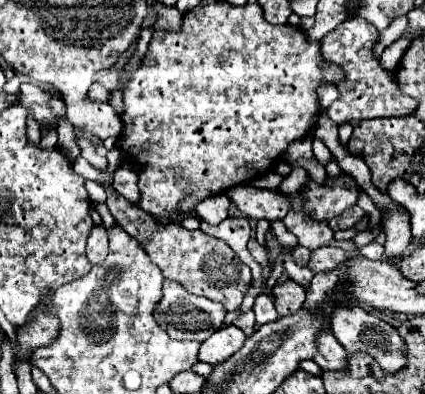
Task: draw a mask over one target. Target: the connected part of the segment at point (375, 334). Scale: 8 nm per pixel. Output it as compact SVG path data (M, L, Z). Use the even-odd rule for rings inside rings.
M335 307L331 313L327 313L327 317L329 317L331 333L349 353L357 353L357 351L369 353L383 367L383 371L389 371L389 373L403 369L403 365L407 363L407 357L403 355L405 345L397 333L397 329L391 327L389 323L373 317L365 309L361 309L361 307Z

